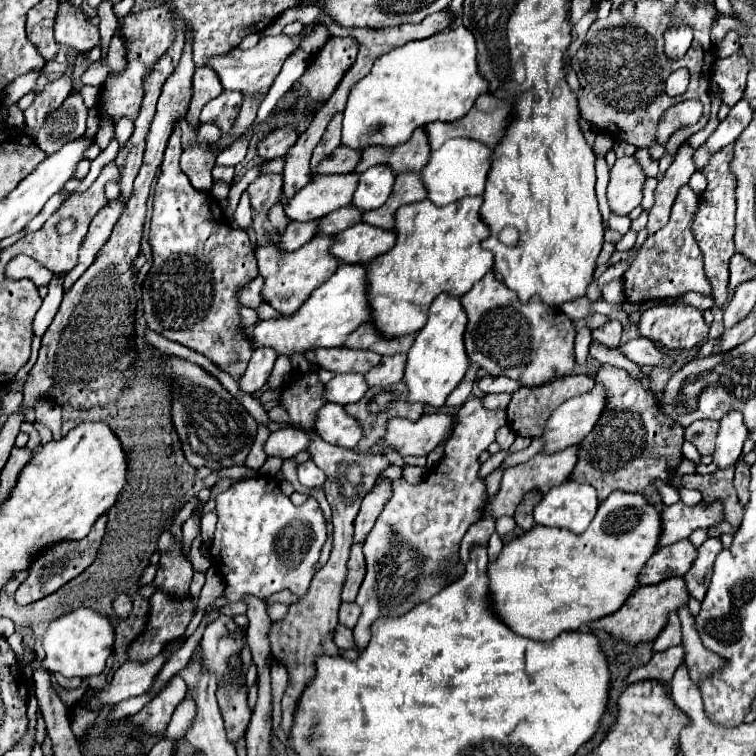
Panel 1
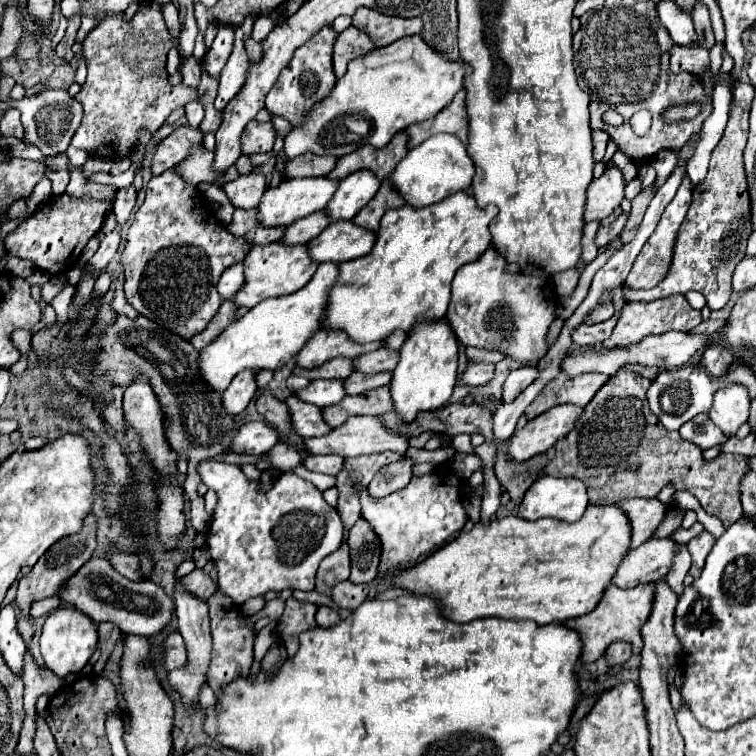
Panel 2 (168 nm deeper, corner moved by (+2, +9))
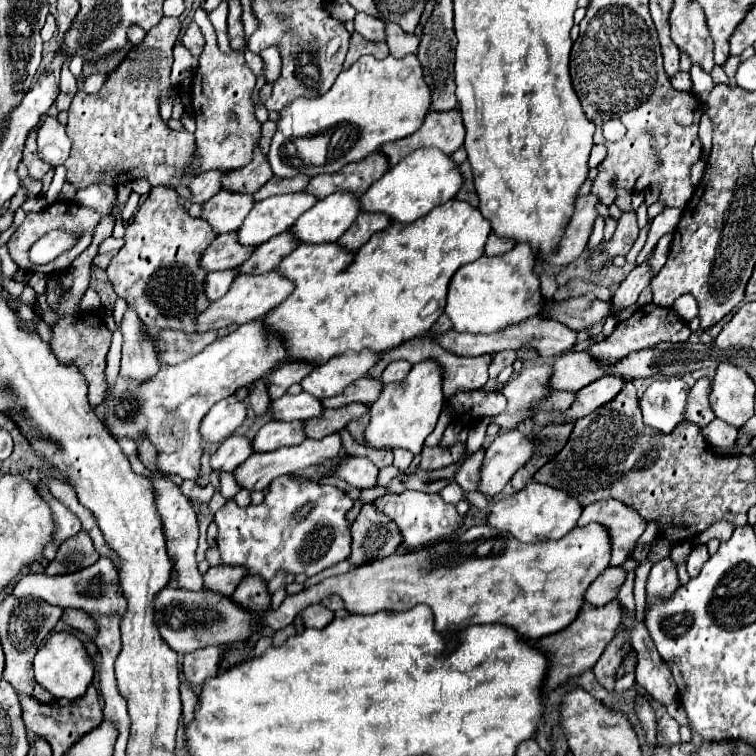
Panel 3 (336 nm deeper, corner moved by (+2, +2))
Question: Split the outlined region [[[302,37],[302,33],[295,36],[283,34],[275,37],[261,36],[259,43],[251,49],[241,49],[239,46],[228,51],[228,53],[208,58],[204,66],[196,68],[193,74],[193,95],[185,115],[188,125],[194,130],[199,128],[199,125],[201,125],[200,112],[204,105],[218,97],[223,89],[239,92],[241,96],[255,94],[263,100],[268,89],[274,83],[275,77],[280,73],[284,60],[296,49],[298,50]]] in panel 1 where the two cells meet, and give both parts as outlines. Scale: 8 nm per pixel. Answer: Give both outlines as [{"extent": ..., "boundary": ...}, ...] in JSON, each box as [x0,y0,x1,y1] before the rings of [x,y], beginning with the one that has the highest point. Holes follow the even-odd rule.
[{"extent":[204,34,303,100],"boundary":[[[303,34],[295,36],[277,35],[277,36],[261,36],[260,41],[251,49],[241,49],[235,47],[228,53],[220,56],[212,56],[208,58],[204,66],[213,69],[223,89],[241,93],[241,96],[247,94],[255,94],[263,100],[268,93],[271,85],[274,83],[275,77],[280,73],[284,60],[293,52],[298,50]]]},{"extent":[185,66,222,130],"boundary":[[[207,66],[196,68],[193,74],[193,95],[185,115],[186,121],[192,129],[197,130],[201,125],[199,118],[204,105],[218,97],[222,91],[220,78],[212,68]]]}]

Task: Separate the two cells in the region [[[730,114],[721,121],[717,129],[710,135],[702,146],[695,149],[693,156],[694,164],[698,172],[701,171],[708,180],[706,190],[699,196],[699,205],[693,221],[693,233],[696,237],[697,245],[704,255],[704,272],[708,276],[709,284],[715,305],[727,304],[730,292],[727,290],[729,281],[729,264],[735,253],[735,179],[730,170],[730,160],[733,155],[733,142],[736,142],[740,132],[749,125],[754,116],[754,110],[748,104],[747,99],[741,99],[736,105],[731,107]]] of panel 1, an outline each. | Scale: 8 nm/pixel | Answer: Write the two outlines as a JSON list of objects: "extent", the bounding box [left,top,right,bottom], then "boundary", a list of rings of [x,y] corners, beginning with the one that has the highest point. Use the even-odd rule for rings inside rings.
[{"extent":[693,98,754,172],"boundary":[[[742,98],[741,101],[733,105],[731,109],[730,114],[724,121],[721,121],[709,139],[705,141],[702,146],[698,147],[698,149],[695,149],[693,161],[698,172],[707,165],[712,153],[719,151],[719,149],[729,143],[736,142],[740,132],[752,121],[754,110],[750,107],[750,104],[748,104],[747,99]]]},{"extent":[693,143,735,305],"boundary":[[[729,143],[710,155],[707,165],[701,169],[701,173],[708,180],[706,190],[699,196],[699,205],[693,221],[693,233],[696,237],[697,245],[704,255],[704,272],[708,276],[709,284],[715,305],[727,304],[730,292],[727,290],[729,281],[729,264],[735,253],[735,179],[730,170],[730,160],[733,155],[734,144]]]}]

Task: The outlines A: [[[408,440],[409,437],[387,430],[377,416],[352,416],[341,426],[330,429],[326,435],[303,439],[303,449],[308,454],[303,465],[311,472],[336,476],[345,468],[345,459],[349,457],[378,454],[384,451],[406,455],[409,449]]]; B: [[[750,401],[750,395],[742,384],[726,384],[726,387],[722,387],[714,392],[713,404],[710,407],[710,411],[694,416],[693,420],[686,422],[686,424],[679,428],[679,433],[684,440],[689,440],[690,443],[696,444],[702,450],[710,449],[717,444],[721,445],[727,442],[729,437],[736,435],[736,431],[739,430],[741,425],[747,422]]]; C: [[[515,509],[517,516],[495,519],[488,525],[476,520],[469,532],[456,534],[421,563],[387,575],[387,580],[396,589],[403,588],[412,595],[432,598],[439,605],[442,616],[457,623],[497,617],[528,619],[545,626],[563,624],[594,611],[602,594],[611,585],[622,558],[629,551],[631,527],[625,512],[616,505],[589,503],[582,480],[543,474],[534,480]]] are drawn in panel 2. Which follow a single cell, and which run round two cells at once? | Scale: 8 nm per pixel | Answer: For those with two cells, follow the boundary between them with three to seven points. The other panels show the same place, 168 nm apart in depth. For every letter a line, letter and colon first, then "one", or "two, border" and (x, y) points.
A: two, border (308, 455), (335, 453), (341, 455), (344, 459)
B: two, border (707, 412), (709, 419), (728, 437)
C: two, border (589, 503), (582, 515), (572, 522), (547, 516), (532, 520), (517, 516)

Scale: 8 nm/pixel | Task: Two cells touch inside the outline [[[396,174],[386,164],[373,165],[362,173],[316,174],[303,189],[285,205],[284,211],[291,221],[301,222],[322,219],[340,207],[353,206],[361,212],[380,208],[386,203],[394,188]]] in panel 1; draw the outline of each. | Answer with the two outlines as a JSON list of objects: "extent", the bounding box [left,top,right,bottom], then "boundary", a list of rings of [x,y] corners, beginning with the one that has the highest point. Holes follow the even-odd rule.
[{"extent":[351,164,396,212],"boundary":[[[386,164],[373,165],[360,173],[356,192],[351,206],[367,212],[380,208],[386,203],[394,188],[396,174]]]},{"extent":[284,173,359,221],"boundary":[[[359,173],[316,174],[303,189],[285,205],[284,211],[291,221],[322,219],[332,211],[351,205],[356,192]]]}]

